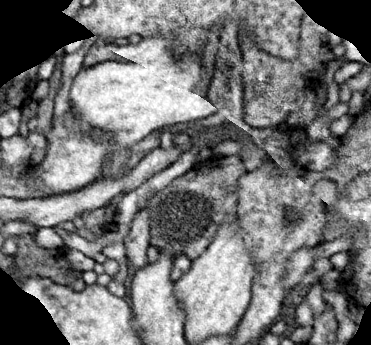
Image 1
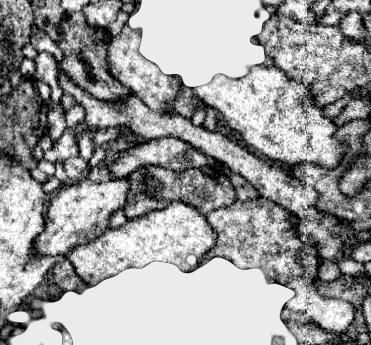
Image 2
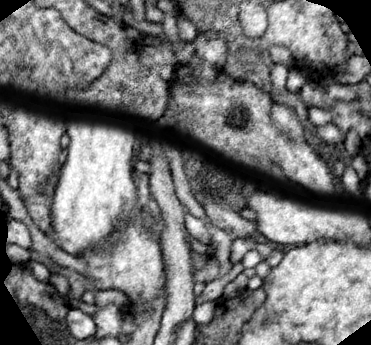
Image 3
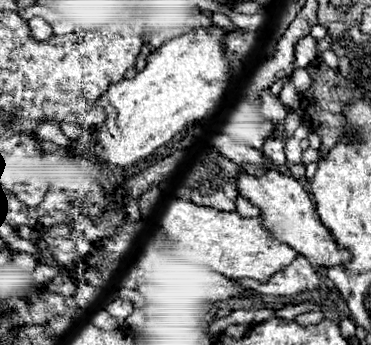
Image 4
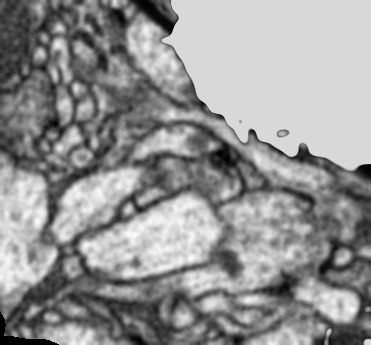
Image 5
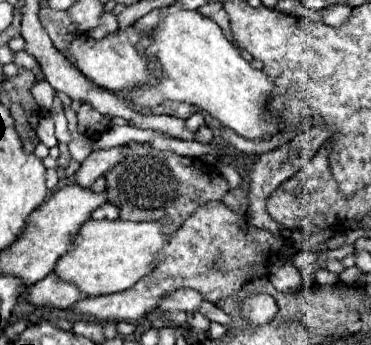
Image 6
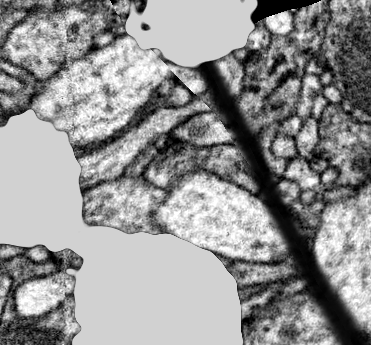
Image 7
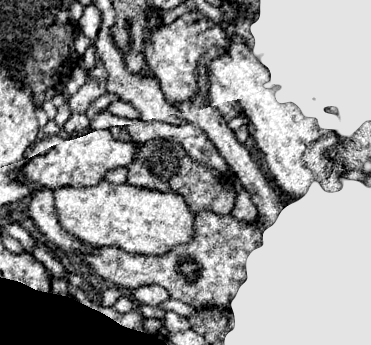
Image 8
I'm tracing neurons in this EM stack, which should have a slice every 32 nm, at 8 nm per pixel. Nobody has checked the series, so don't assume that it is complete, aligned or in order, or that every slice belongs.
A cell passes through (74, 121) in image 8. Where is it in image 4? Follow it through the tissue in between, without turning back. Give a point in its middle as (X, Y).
(272, 147)

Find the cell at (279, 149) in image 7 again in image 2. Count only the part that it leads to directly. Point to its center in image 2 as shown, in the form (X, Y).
(75, 116)

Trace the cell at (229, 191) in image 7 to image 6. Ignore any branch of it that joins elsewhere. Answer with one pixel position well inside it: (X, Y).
(106, 258)

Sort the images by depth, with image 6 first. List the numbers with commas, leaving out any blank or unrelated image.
6, 1, 3, 4, 8, 2, 5, 7

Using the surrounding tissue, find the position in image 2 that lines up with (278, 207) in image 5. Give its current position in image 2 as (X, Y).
(269, 219)

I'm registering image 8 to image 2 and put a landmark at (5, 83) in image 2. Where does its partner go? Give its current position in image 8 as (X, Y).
(50, 17)

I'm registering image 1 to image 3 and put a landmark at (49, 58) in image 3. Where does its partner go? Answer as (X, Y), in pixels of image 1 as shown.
(270, 1)

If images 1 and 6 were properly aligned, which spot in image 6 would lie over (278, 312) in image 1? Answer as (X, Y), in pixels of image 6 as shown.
(137, 317)

